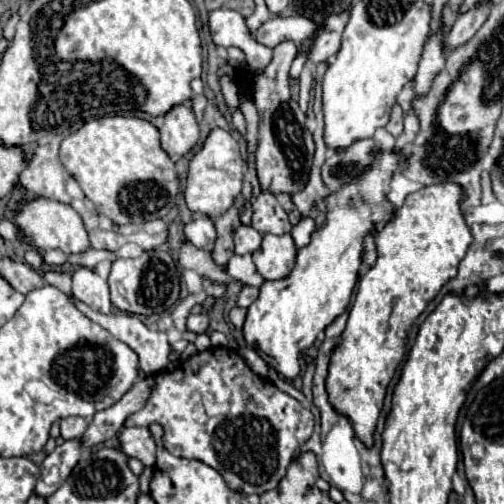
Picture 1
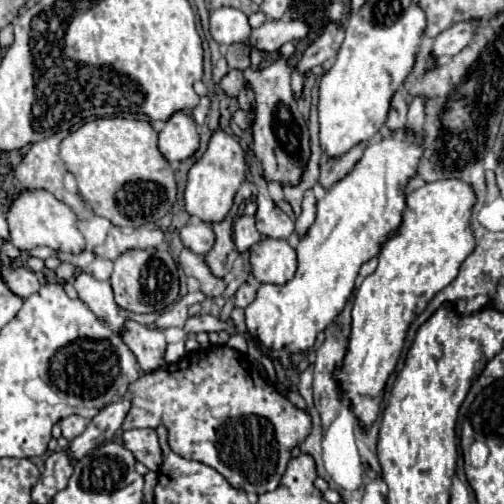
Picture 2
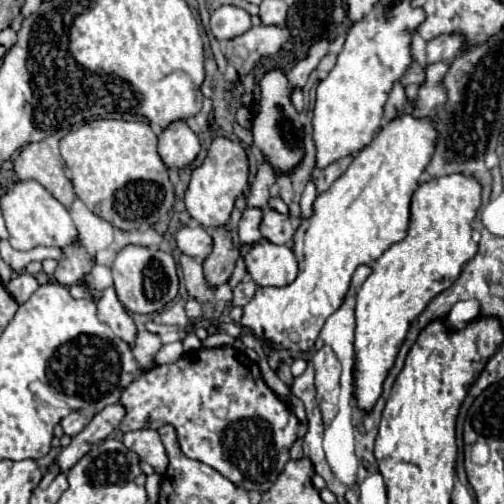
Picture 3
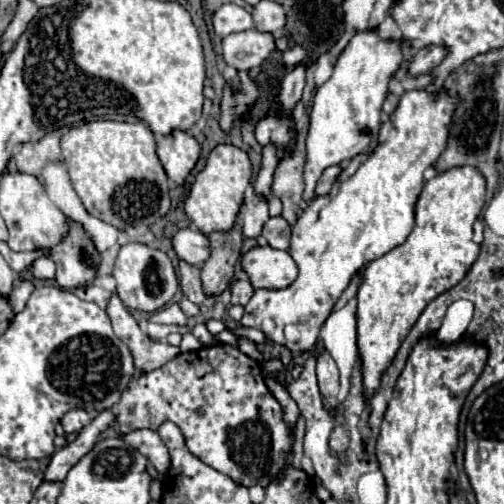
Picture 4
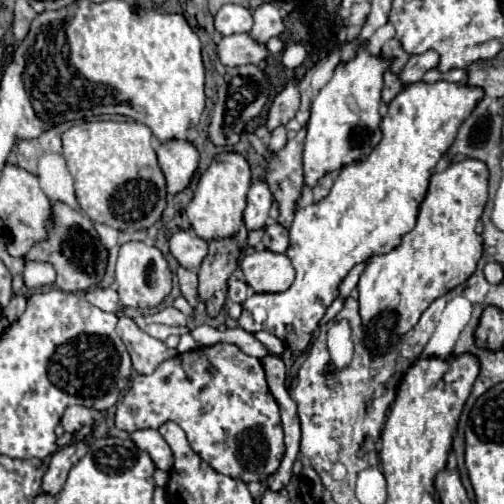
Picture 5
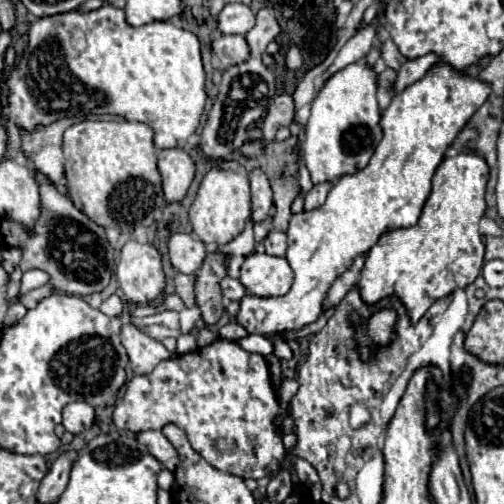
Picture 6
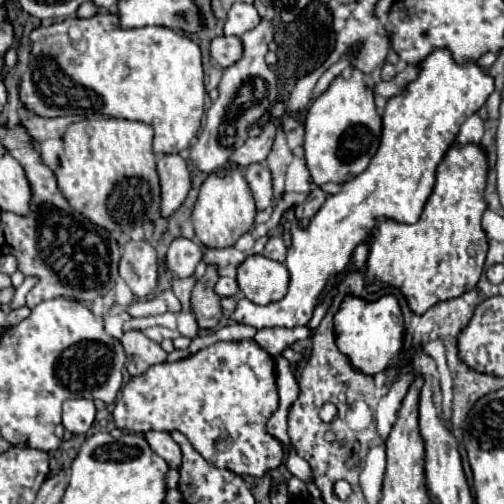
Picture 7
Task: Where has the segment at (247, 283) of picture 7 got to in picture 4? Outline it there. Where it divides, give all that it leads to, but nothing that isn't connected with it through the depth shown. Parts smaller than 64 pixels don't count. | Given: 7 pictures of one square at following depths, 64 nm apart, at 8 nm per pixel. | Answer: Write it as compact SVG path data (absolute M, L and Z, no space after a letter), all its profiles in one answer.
M254 246L242 256L242 268L254 288L286 288L296 276L298 268L286 250L272 246Z

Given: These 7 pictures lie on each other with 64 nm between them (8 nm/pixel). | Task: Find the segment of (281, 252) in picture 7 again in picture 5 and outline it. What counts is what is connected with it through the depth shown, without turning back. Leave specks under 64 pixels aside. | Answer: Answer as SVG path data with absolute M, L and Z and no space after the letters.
M278 222L266 224L262 244L272 252L286 252L286 248L288 248L288 230Z

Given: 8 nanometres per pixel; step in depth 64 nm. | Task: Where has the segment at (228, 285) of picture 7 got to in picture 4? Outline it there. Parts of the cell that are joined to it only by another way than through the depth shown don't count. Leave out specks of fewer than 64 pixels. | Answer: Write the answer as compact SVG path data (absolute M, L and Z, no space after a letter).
M238 280L234 286L232 286L232 304L242 304L246 306L248 300L252 298L254 294L254 288L250 284L250 280Z

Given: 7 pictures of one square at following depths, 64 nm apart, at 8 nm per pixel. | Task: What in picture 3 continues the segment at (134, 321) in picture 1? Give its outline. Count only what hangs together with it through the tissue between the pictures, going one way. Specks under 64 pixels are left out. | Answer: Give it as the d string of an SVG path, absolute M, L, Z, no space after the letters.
M138 330L136 332L132 352L134 352L134 358L138 360L138 364L142 366L142 370L150 370L150 368L156 366L154 356L158 354L160 348L162 348L162 340L160 340L158 334L152 334L148 330Z

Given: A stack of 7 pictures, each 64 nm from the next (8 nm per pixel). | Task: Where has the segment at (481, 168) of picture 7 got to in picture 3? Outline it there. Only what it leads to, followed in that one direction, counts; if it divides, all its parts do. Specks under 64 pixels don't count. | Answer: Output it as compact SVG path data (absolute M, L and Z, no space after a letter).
M442 176L418 186L410 200L410 224L406 238L392 244L374 264L372 274L356 294L354 328L354 398L358 408L372 412L382 394L382 384L394 366L410 322L426 304L450 288L464 264L476 256L472 220L480 206L482 188L470 176Z

